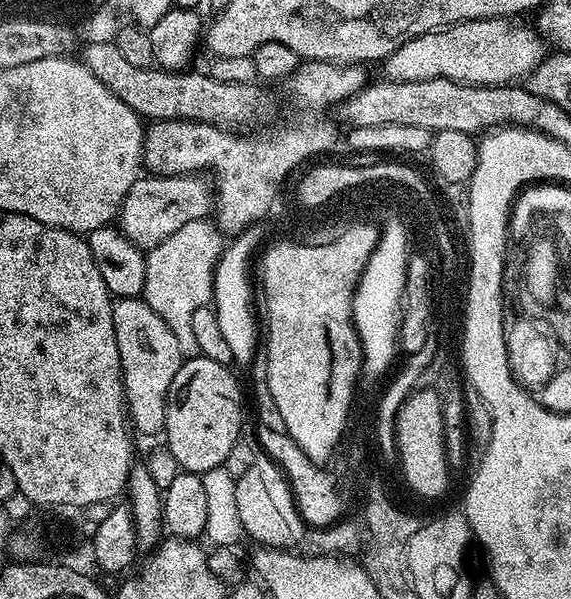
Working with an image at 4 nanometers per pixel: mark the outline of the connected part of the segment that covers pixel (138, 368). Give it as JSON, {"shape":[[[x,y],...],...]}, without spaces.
{"shape":[[[120,297],[112,300],[113,311],[113,335],[117,339],[117,355],[123,372],[123,396],[125,398],[125,409],[129,414],[130,424],[136,434],[144,433],[147,437],[155,437],[165,430],[165,415],[167,414],[167,396],[169,387],[173,383],[173,375],[177,375],[179,366],[185,358],[181,347],[177,343],[177,335],[169,331],[165,319],[149,307],[149,303],[139,297]]]}

